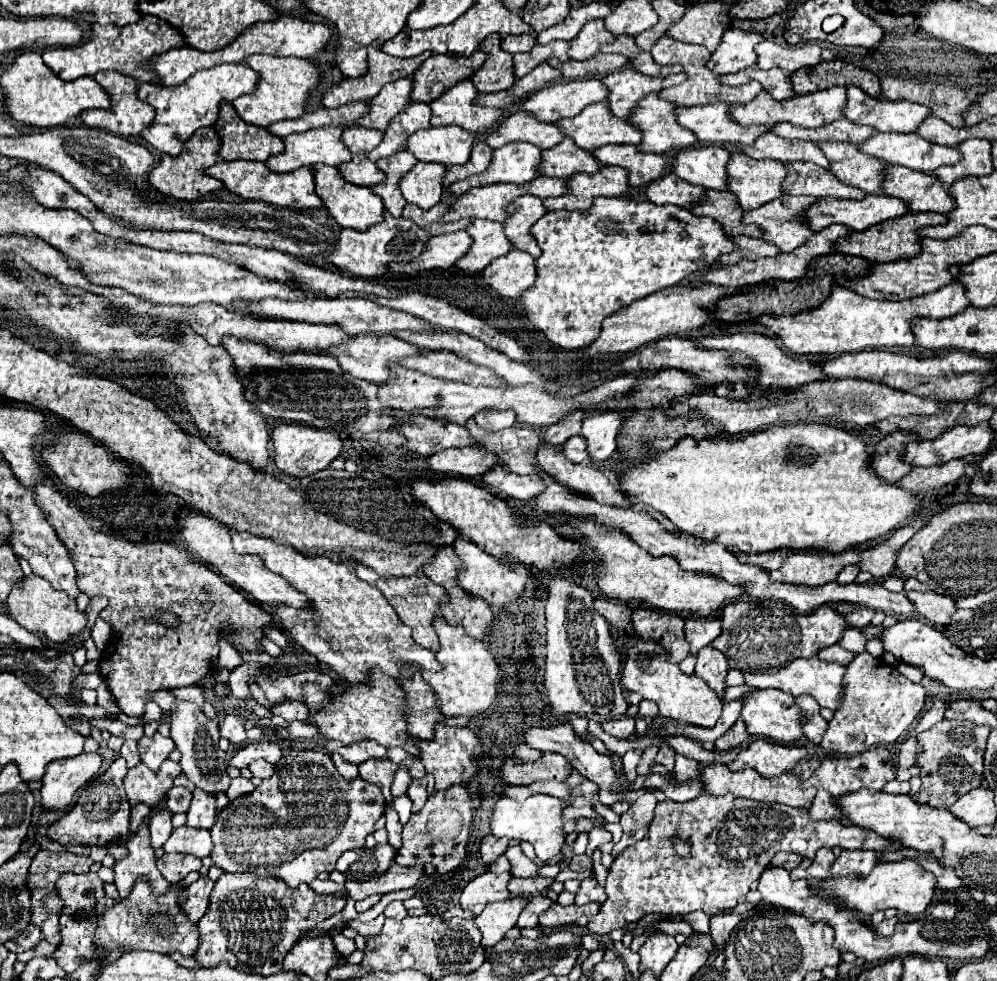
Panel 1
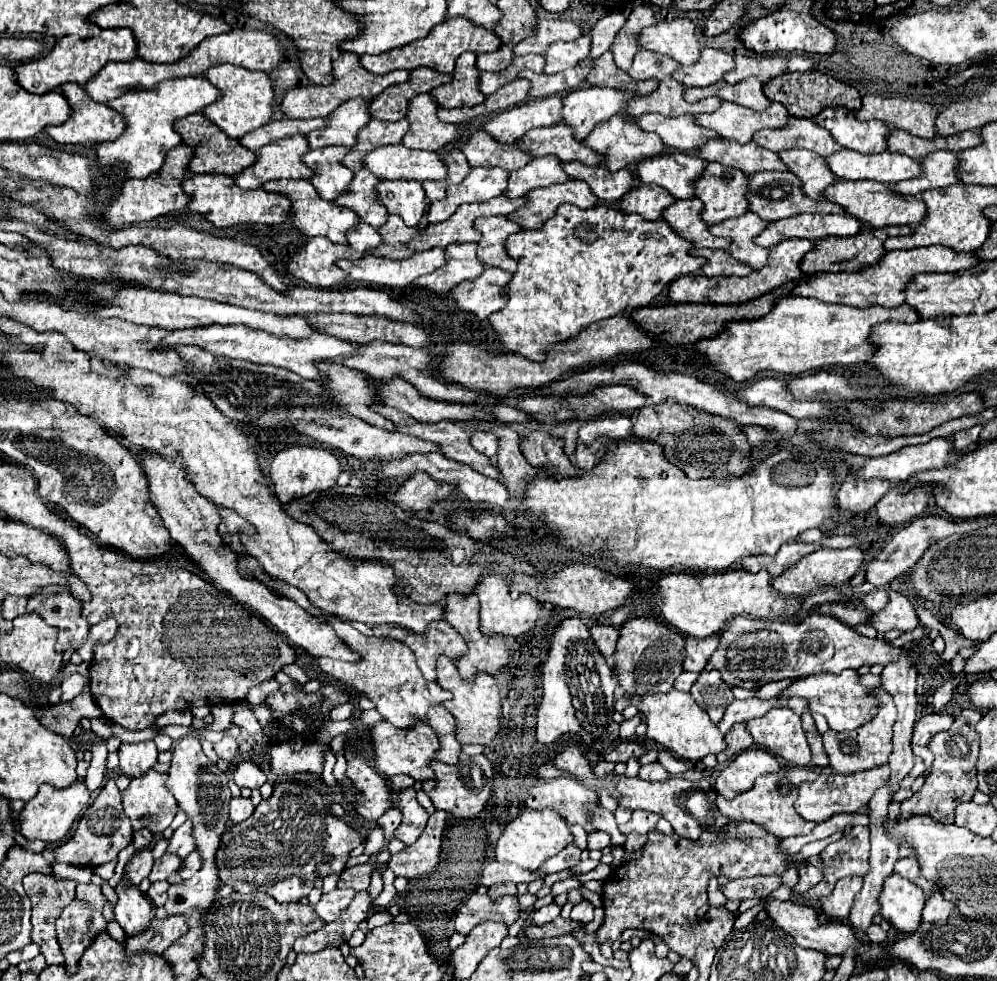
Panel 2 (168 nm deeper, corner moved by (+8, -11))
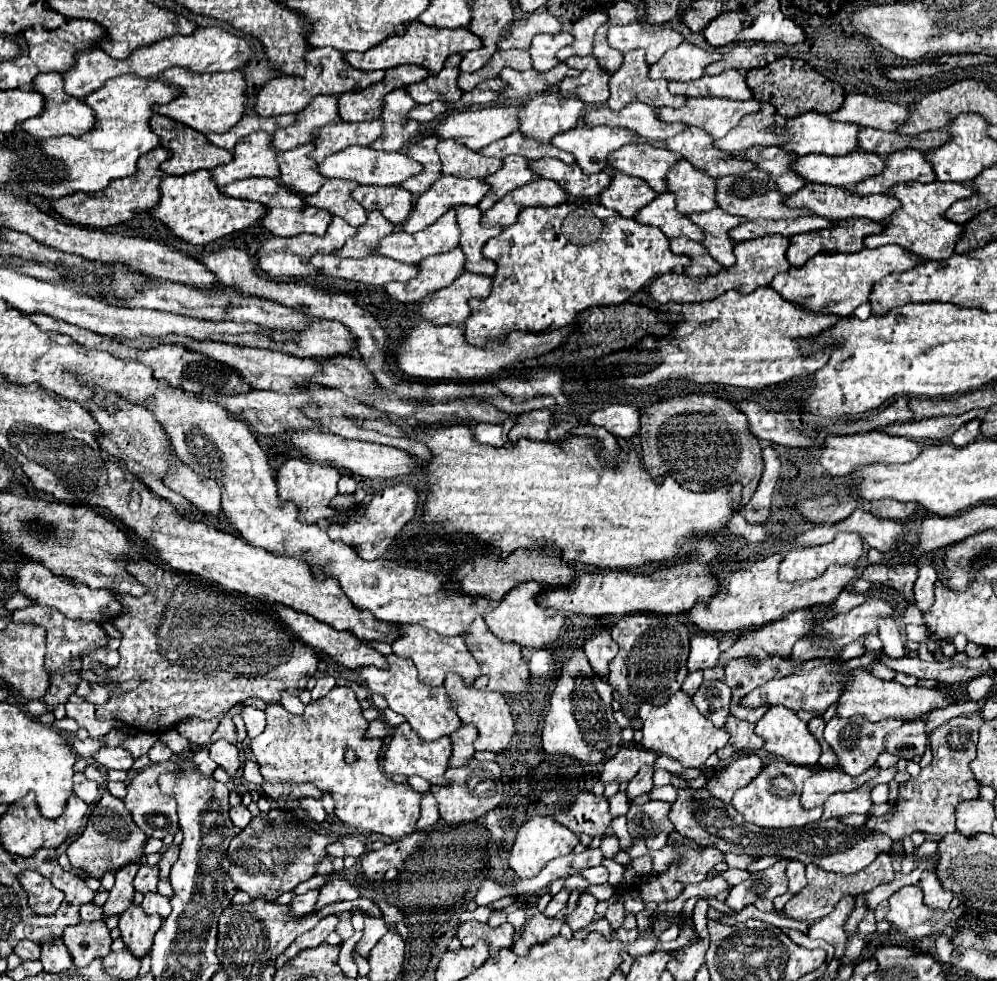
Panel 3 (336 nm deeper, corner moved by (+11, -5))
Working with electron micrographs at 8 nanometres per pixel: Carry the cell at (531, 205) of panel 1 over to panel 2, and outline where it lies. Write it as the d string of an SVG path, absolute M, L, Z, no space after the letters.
M504 215L480 217L474 221L474 227L480 229L480 233L482 233L482 239L478 243L478 259L484 261L486 265L500 267L504 271L514 273L516 261L512 261L512 257L508 257L504 245L506 245L508 235L522 231L522 227Z

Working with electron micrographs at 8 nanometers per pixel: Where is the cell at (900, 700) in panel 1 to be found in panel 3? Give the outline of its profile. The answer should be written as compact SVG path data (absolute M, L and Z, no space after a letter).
M833 717L827 727L825 727L825 741L831 745L831 749L837 753L839 757L839 765L841 769L851 775L857 777L863 771L867 771L869 767L875 765L875 759L879 757L879 753L883 753L883 741L887 737L887 733L891 733L893 729L901 727L899 719L887 719L887 721L879 721L879 723L871 723L867 719L861 717L853 717L843 721L845 725L839 725L839 717Z

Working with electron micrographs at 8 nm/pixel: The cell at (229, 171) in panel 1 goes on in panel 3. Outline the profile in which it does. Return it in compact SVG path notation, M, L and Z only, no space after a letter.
M203 169L183 177L163 177L159 191L161 199L153 209L149 209L149 215L161 221L175 237L191 245L207 245L229 233L247 229L249 225L257 223L261 215L265 215L265 207L261 207L259 203L223 195L211 179L209 171Z

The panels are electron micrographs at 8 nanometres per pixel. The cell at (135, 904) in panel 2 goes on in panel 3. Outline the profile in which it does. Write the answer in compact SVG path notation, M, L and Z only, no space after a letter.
M131 903L119 917L121 939L127 949L139 959L151 951L153 935L159 931L163 919L159 915L147 915L139 905Z

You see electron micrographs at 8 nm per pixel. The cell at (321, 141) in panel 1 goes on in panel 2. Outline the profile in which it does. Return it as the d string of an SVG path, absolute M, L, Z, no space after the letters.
M304 135L286 137L264 145L258 151L258 161L236 175L236 185L242 189L260 189L272 179L312 179L314 169L302 161L308 151L310 147Z

